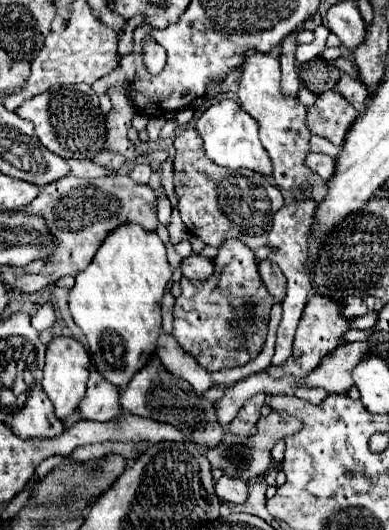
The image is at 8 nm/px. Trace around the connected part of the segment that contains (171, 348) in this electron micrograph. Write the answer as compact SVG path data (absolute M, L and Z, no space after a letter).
M161 333L159 341L157 341L157 357L161 359L161 363L175 375L179 375L181 379L189 381L191 387L201 395L203 391L207 391L213 381L209 371L205 371L183 347L177 345L173 335Z

